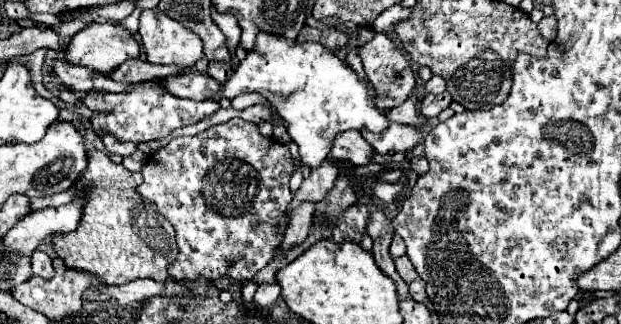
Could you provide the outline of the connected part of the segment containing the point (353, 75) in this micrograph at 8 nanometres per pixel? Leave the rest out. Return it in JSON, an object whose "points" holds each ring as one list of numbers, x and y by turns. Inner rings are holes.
{"points":[[259,31,255,47,247,51,247,57,239,63,231,79,223,83,221,93,213,99,233,99,251,91,267,97,287,121,289,137,299,145,303,165,315,169,329,157,335,135,349,129,359,131,363,127,379,133,391,125,389,109,377,107,379,95,377,91,375,95,369,95,369,87,373,87,369,79,361,79,349,63,339,59,333,51,327,51,323,43,299,43,297,39,279,39,279,35]]}

